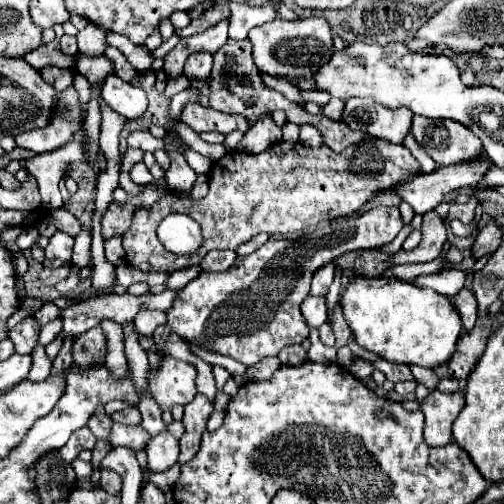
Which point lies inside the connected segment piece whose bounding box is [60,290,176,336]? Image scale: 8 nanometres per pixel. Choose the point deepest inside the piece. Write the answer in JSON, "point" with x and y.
{"point":[78,319]}

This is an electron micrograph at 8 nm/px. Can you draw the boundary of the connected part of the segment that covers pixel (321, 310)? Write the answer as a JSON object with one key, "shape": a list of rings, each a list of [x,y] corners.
{"shape":[[[308,296],[302,302],[302,314],[308,322],[310,328],[318,328],[328,320],[328,304],[326,304],[326,296],[324,298],[316,298],[316,296]]]}

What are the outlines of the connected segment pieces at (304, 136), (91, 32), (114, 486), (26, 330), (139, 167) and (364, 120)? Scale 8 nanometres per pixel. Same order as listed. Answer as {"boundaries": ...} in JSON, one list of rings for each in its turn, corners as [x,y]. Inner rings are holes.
{"boundaries":[[[[302,126],[300,128],[300,144],[308,146],[308,148],[316,148],[316,146],[322,146],[322,136],[320,132],[314,128],[314,126]]],[[[88,24],[82,32],[78,32],[78,52],[90,58],[102,56],[106,48],[106,30],[98,28],[96,24]]],[[[102,470],[100,486],[102,486],[102,490],[108,492],[108,494],[118,494],[118,492],[120,492],[120,476],[118,476],[116,472]]],[[[28,318],[16,324],[8,334],[8,338],[14,342],[14,348],[18,354],[30,354],[38,344],[38,332],[40,332],[40,326],[34,322],[34,318]]],[[[138,162],[138,164],[132,166],[130,178],[132,178],[134,182],[138,182],[138,184],[150,184],[150,182],[152,182],[152,174],[150,174],[150,170],[146,168],[144,162]]],[[[352,98],[346,102],[340,118],[350,130],[366,132],[374,138],[402,144],[410,132],[412,112],[408,108],[384,108],[370,98]]]]}

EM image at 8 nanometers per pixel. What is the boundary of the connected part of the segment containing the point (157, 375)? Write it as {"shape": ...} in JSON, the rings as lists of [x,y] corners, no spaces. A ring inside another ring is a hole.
{"shape":[[[164,356],[160,370],[150,374],[150,392],[162,410],[170,410],[174,404],[186,406],[196,396],[194,366]]]}

